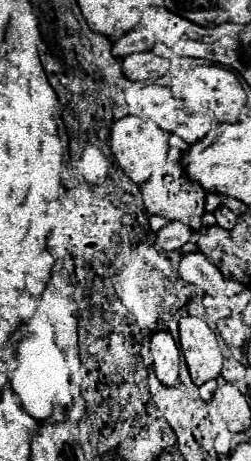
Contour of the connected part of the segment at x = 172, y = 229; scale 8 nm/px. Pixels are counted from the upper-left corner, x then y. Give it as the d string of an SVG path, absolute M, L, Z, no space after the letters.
M169 222L167 226L163 226L157 234L157 242L163 250L179 250L183 244L187 244L191 234L191 228L185 222Z

